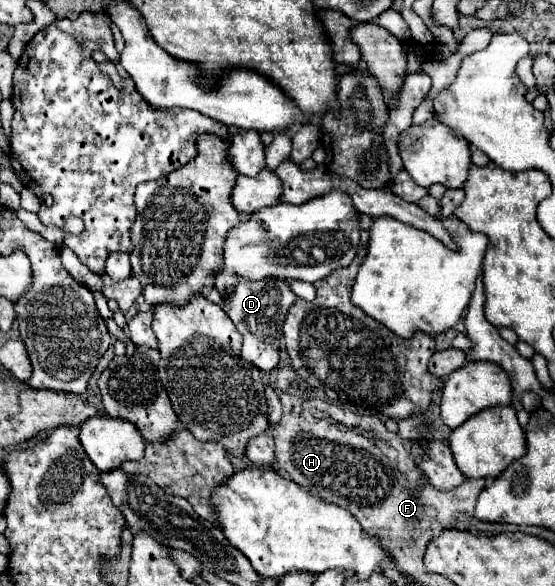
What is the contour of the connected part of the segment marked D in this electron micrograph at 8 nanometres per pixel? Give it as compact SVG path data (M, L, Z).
M238 278L238 284L234 286L234 292L220 302L222 310L230 316L230 320L236 324L236 330L242 334L242 358L258 366L260 370L270 372L278 366L280 358L280 338L282 338L282 324L284 318L294 306L298 296L292 292L288 280L280 278L264 278L264 280L246 280Z

